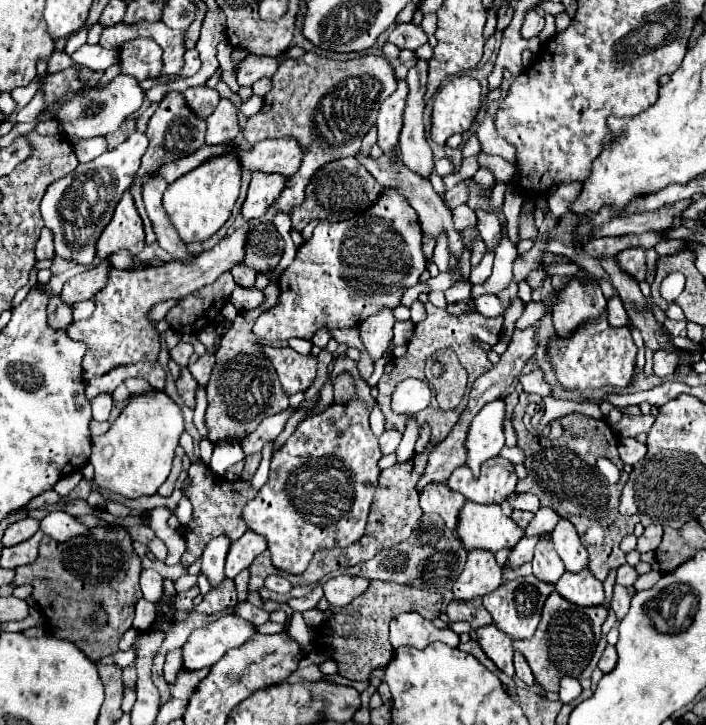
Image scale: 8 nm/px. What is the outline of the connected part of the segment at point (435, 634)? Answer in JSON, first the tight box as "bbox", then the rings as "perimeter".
{"bbox":[391,612,459,650],"perimeter":[[[417,612],[399,614],[391,620],[391,644],[397,650],[399,646],[411,646],[423,650],[431,642],[445,642],[451,648],[457,648],[459,636],[451,628],[437,628],[431,620],[419,616]]]}

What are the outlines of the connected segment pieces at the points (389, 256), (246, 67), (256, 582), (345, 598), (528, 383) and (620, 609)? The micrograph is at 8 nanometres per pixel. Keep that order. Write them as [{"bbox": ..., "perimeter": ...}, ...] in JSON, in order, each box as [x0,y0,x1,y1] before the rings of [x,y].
[{"bbox":[253,186,427,344],"perimeter":[[[385,186],[379,194],[379,200],[375,200],[375,204],[371,204],[371,208],[367,208],[363,214],[353,216],[351,220],[323,220],[317,224],[313,236],[297,250],[297,258],[293,260],[293,264],[281,274],[277,282],[281,292],[277,304],[257,318],[253,332],[261,340],[273,344],[289,338],[311,340],[321,326],[359,326],[367,316],[375,314],[383,306],[399,306],[399,298],[403,296],[403,292],[415,286],[425,270],[427,260],[423,256],[423,232],[415,210],[409,206],[407,198],[397,188]]]},{"bbox":[237,56,283,86],"perimeter":[[[247,56],[239,60],[237,82],[239,86],[253,86],[259,78],[271,78],[283,60],[279,56]]]},{"bbox":[249,552,279,590],"perimeter":[[[261,552],[253,564],[249,566],[251,568],[251,582],[249,582],[249,590],[257,590],[263,586],[263,580],[269,576],[269,574],[279,574],[279,570],[271,564],[271,558],[269,558],[269,552]]]},{"bbox":[323,576,369,606],"perimeter":[[[335,576],[323,584],[323,590],[331,606],[347,606],[353,598],[363,594],[367,586],[369,580],[361,576]]]},{"bbox":[519,368,551,396],"perimeter":[[[539,368],[533,370],[533,372],[529,372],[529,374],[519,376],[519,382],[521,382],[521,386],[523,386],[525,392],[539,394],[539,396],[549,396],[549,394],[551,394],[551,388],[549,388],[549,384],[543,380],[543,374],[541,374]]]},{"bbox":[611,586,631,622],"perimeter":[[[615,586],[615,592],[613,592],[613,602],[611,602],[611,610],[615,612],[617,616],[617,622],[621,622],[629,610],[629,602],[631,602],[631,596],[627,592],[625,586]]]}]

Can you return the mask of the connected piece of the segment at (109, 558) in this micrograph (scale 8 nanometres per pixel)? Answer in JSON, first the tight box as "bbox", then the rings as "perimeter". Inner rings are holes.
{"bbox":[11,526,143,662],"perimeter":[[[95,526],[87,536],[75,536],[67,544],[43,536],[39,546],[39,558],[33,564],[19,566],[11,586],[31,584],[33,600],[39,604],[41,612],[47,618],[51,632],[63,640],[75,642],[93,662],[115,654],[119,650],[119,640],[133,626],[135,604],[143,596],[139,588],[141,558],[133,550],[133,538],[123,526]],[[103,604],[107,612],[107,624],[95,628],[87,624],[91,608]]]}

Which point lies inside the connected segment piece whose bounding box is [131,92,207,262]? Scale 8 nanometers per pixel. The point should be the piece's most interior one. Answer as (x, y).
(174, 131)

